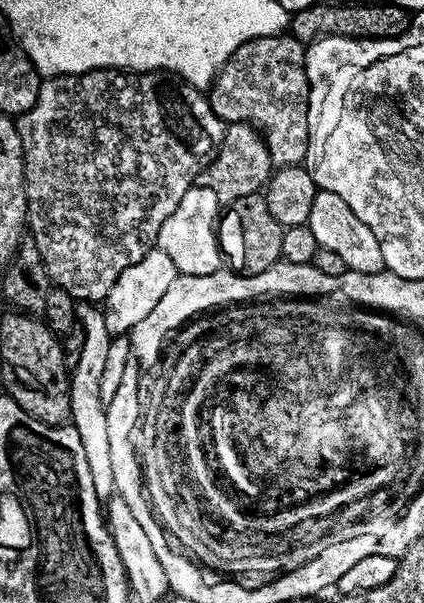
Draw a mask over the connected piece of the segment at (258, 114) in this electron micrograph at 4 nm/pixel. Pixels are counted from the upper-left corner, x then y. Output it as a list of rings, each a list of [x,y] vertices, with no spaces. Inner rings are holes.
[[[281,34],[278,36],[263,36],[257,40],[246,42],[242,46],[238,46],[238,50],[227,62],[220,68],[219,74],[212,82],[212,87],[207,93],[208,101],[212,104],[214,114],[218,114],[220,119],[228,124],[251,124],[254,128],[259,128],[264,140],[268,143],[268,153],[272,159],[273,165],[281,168],[288,168],[292,164],[300,164],[304,159],[306,150],[308,149],[308,129],[310,127],[310,112],[308,116],[308,79],[310,73],[306,67],[306,48],[301,44],[295,36],[291,34]]]

